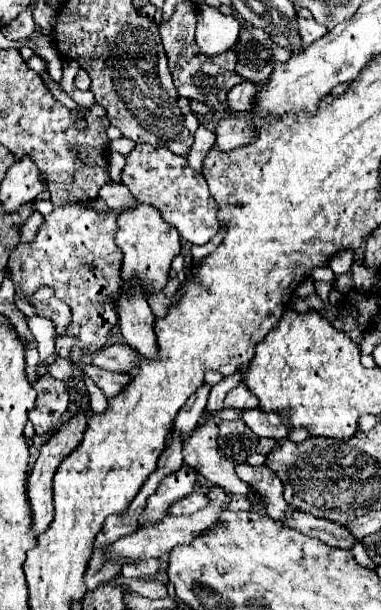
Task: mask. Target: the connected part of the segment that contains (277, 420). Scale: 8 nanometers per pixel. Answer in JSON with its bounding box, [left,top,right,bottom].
[241,409,289,439]

